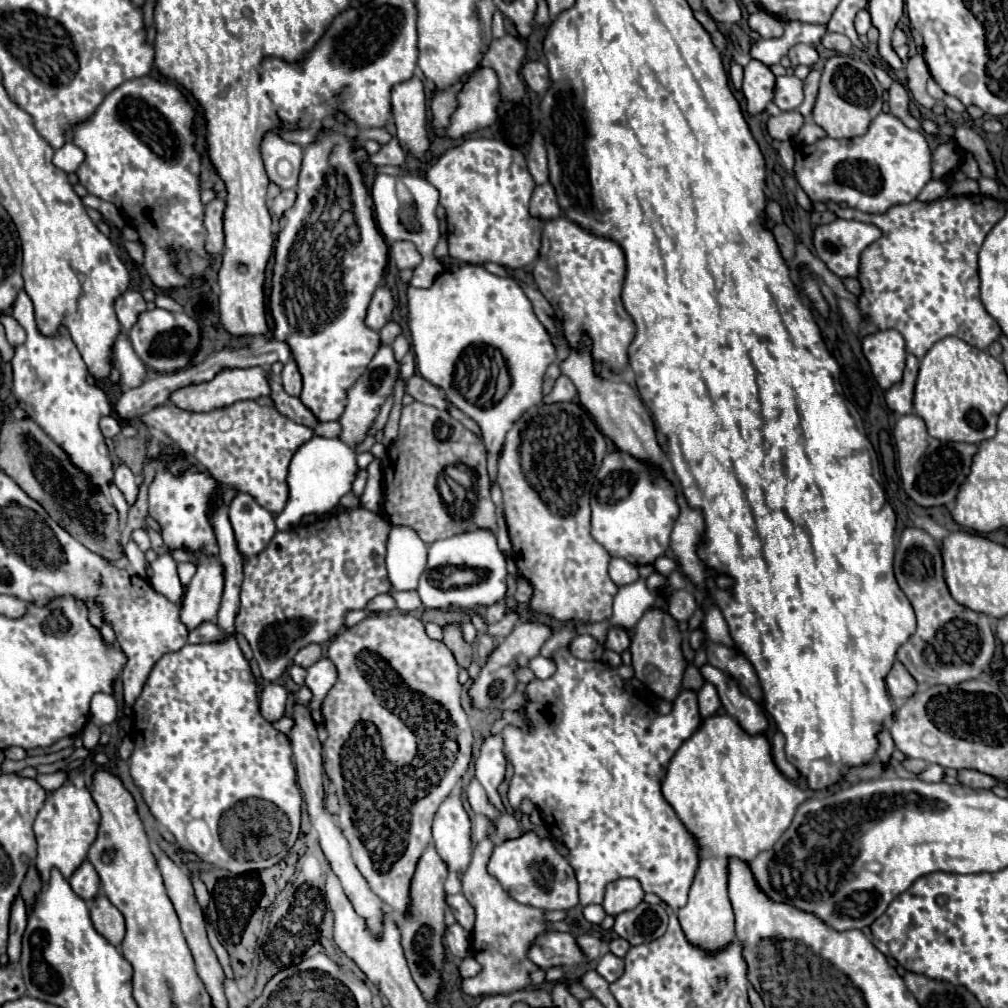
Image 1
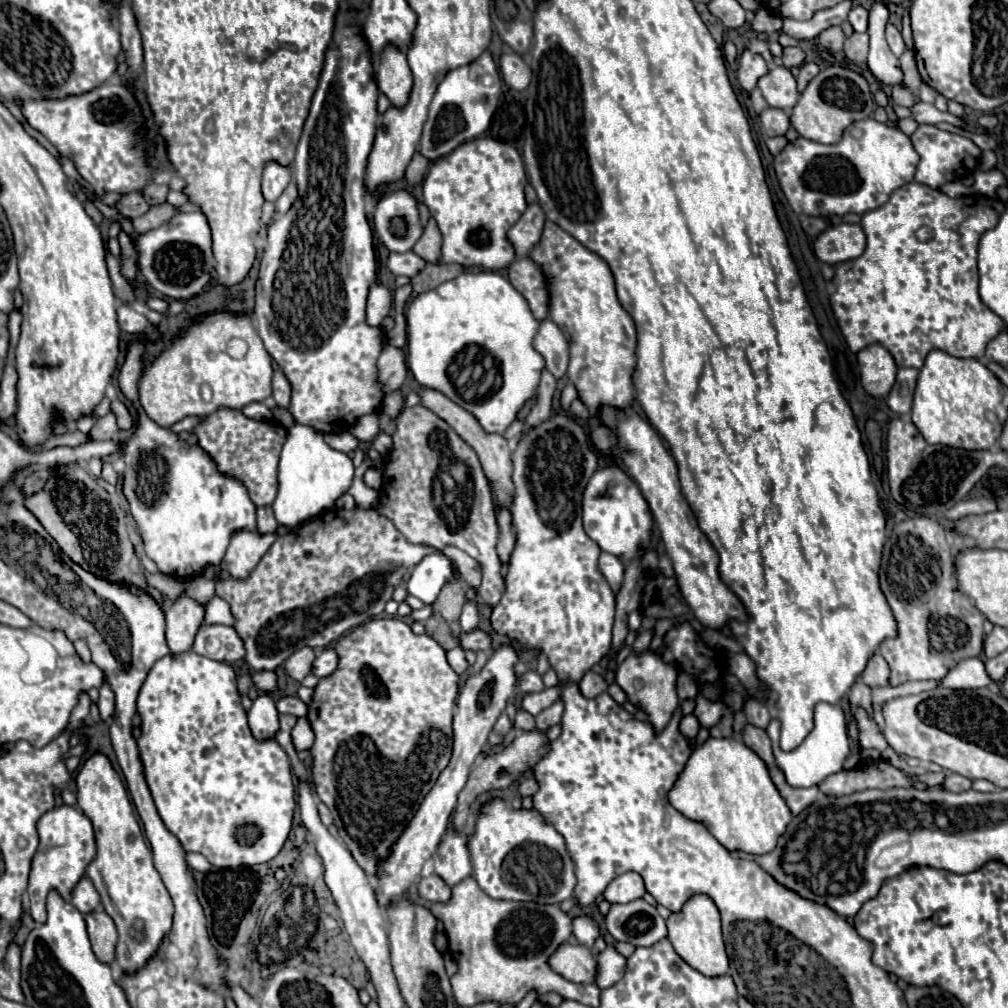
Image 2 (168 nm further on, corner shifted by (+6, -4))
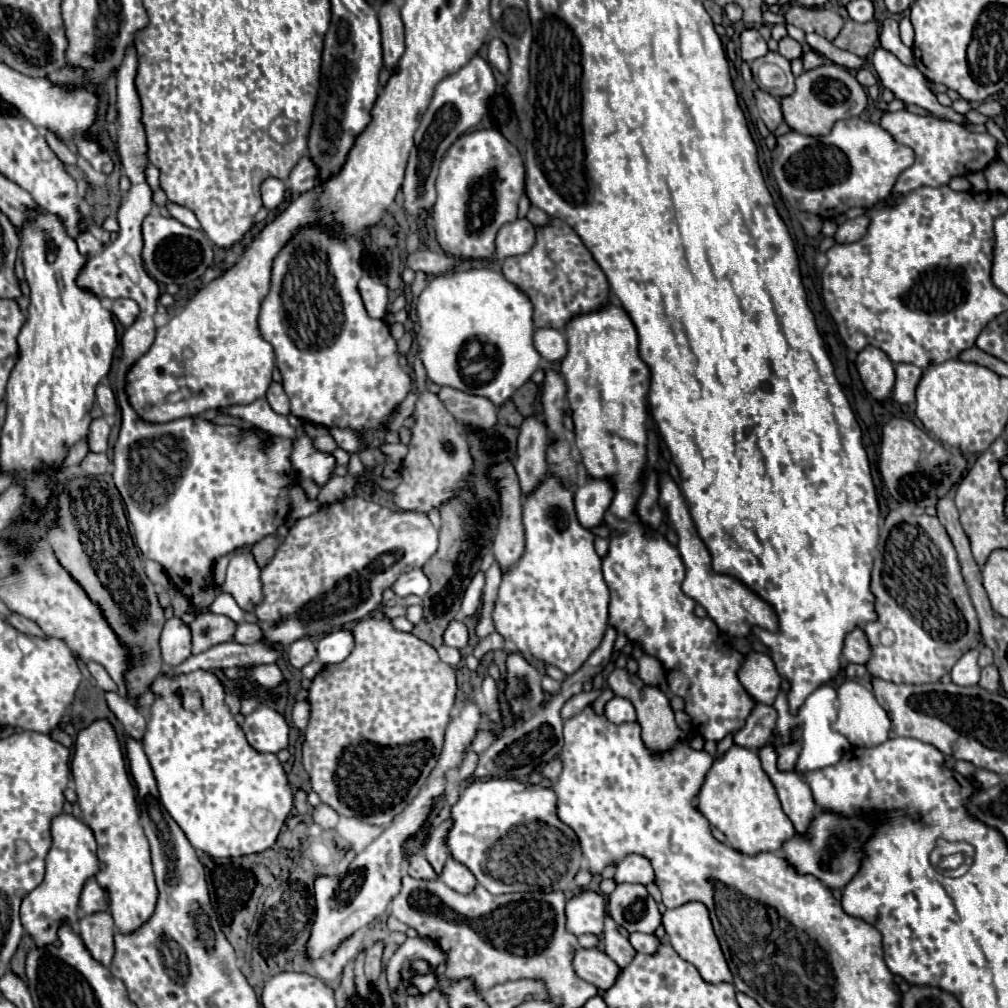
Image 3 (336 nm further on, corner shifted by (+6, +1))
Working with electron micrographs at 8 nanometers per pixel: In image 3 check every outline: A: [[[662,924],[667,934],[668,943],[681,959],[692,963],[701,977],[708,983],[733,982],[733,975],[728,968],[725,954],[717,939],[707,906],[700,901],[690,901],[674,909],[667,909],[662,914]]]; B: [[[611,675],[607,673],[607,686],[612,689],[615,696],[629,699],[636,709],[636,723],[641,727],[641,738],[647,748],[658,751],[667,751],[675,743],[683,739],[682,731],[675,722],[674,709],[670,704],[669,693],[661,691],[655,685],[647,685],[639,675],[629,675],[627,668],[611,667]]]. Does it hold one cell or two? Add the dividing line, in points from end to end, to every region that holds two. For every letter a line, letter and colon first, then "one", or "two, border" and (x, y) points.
A: one
B: one

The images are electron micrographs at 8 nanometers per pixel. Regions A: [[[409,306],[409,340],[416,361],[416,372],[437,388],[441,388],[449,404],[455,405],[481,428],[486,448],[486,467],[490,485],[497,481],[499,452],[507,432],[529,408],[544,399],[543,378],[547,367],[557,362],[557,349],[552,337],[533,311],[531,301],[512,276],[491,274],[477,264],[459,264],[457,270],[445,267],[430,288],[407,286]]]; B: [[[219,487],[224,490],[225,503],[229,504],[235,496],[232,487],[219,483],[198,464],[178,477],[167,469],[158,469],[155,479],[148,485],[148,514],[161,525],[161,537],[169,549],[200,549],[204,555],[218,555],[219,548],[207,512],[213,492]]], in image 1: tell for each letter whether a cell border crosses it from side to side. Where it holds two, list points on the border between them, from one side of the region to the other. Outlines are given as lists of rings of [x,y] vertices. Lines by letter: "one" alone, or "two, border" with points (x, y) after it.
A: one
B: one

